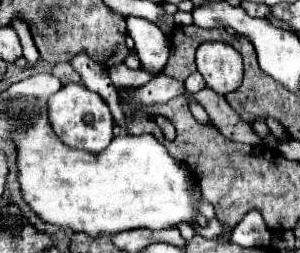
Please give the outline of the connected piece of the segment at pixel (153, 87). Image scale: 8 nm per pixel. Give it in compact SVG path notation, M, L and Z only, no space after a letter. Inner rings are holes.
M158 74L148 84L134 90L132 100L136 104L154 104L154 102L168 102L174 96L180 96L180 94L184 94L182 92L182 82L174 80L172 76Z

